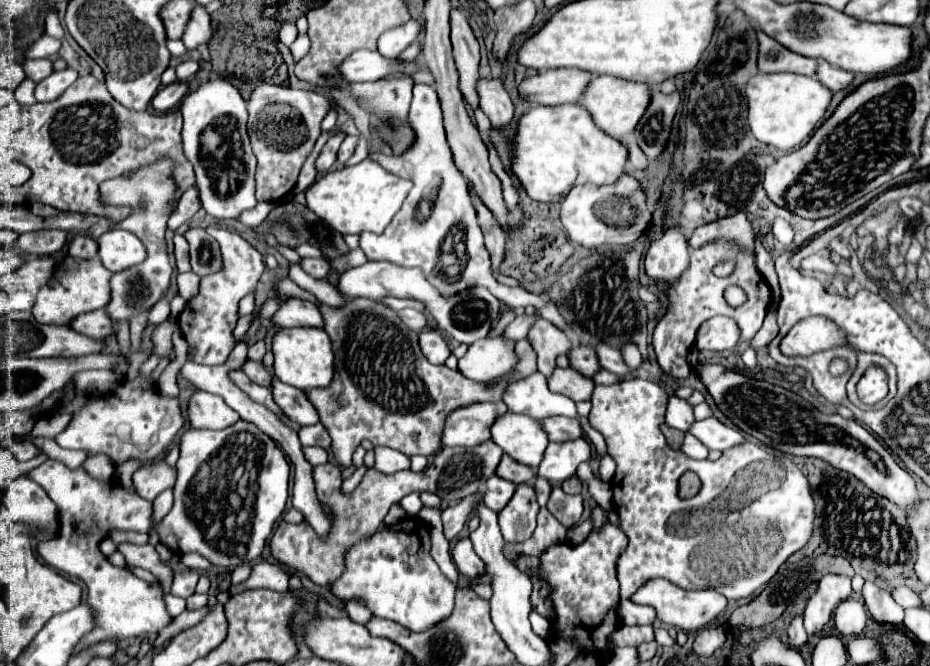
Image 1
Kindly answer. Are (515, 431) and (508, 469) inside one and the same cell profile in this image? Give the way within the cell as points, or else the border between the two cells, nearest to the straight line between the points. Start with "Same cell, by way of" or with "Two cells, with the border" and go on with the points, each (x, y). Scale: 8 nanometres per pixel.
Two cells, with the border (502, 453), (508, 454), (516, 462), (521, 462), (536, 472)

